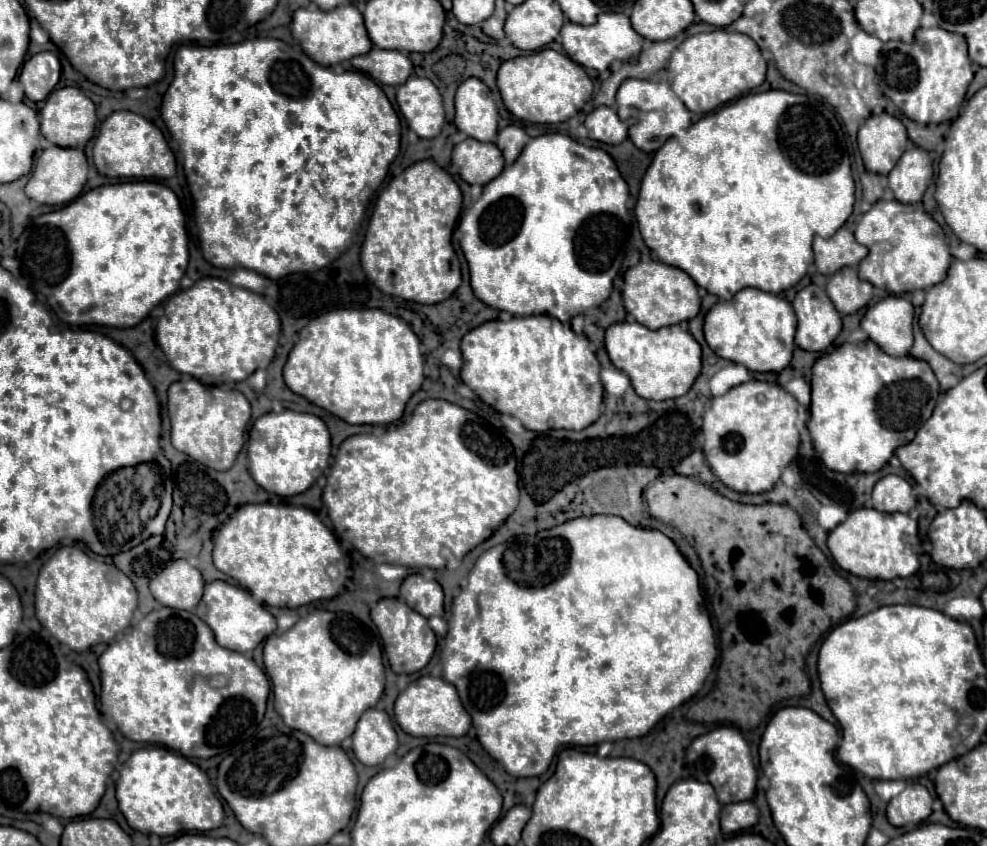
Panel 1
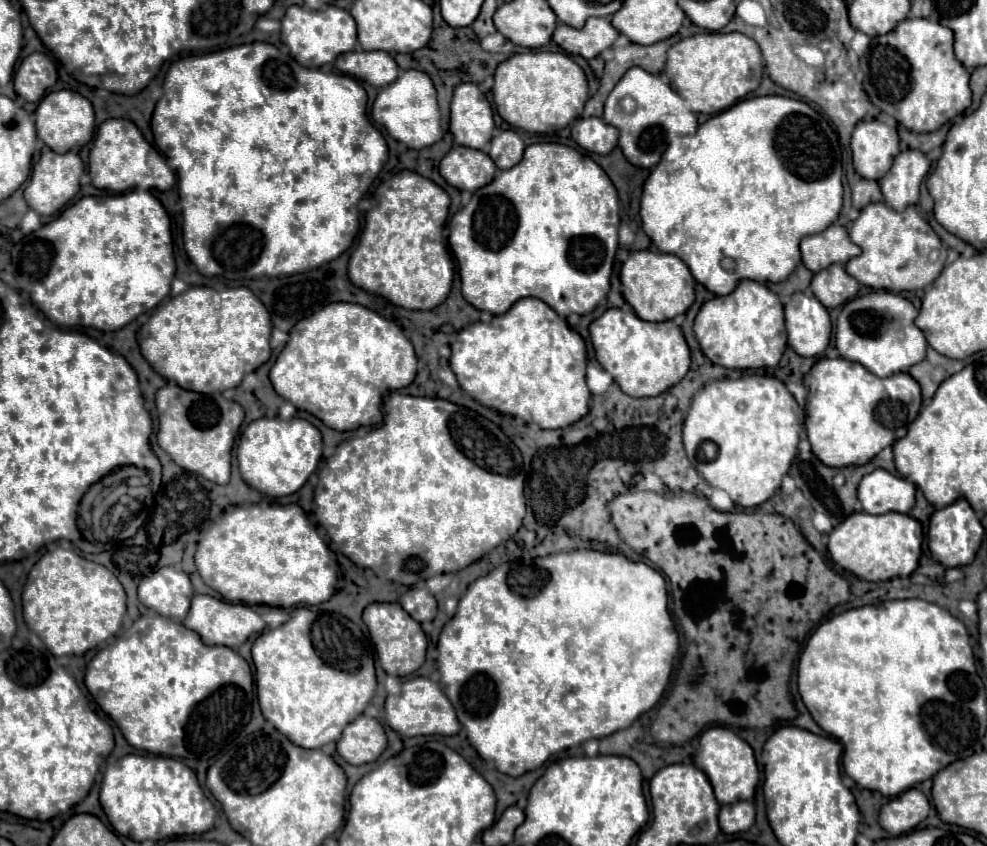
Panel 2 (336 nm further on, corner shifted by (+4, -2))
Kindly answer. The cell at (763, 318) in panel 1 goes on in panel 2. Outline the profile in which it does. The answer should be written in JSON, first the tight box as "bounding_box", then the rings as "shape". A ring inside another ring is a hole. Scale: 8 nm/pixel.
{"bounding_box":[694,280,786,368],"shape":[[[744,280],[728,296],[716,296],[702,304],[694,332],[702,352],[724,368],[762,368],[778,366],[786,350],[786,328],[780,298],[768,290],[766,284]]]}

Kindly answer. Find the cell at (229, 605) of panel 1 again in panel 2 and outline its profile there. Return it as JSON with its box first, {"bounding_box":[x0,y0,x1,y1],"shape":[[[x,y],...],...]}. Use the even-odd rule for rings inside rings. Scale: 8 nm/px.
{"bounding_box":[184,594,264,648],"shape":[[[196,594],[192,598],[192,608],[184,620],[184,626],[198,632],[206,644],[218,644],[228,648],[240,648],[252,634],[264,630],[264,620],[246,604],[232,604],[218,600],[208,594]]]}

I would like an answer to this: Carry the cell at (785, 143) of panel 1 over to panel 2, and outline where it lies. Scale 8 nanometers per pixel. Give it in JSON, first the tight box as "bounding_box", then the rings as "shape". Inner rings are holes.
{"bounding_box":[640,96,842,296],"shape":[[[754,96],[736,102],[734,106],[726,108],[724,112],[712,116],[706,120],[696,134],[692,136],[680,136],[678,140],[670,142],[666,152],[662,154],[662,160],[652,168],[650,176],[646,178],[642,186],[642,198],[640,198],[640,218],[642,218],[642,230],[650,236],[650,240],[658,246],[664,254],[678,256],[692,272],[692,276],[710,292],[718,296],[726,296],[734,292],[734,288],[742,280],[756,280],[756,282],[784,282],[794,268],[800,262],[798,244],[802,238],[824,232],[830,224],[838,220],[842,208],[842,166],[840,166],[840,148],[838,148],[838,136],[830,128],[830,124],[806,102],[786,96]],[[732,258],[736,262],[736,268],[732,272],[722,268],[722,260]]]}

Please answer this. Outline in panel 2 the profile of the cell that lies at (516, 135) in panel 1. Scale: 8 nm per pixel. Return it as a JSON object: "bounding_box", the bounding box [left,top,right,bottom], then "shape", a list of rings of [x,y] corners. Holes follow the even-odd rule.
{"bounding_box":[490,130,524,170],"shape":[[[504,130],[492,140],[490,158],[502,170],[518,164],[518,160],[522,160],[522,154],[524,154],[524,142],[514,130]]]}

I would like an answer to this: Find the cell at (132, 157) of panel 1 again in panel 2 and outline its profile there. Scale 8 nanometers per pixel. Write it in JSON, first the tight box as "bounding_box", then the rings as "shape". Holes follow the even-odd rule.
{"bounding_box":[88,118,176,192],"shape":[[[110,118],[100,124],[94,146],[90,150],[88,174],[96,188],[110,192],[126,192],[130,188],[170,190],[176,182],[176,176],[168,168],[164,156],[152,144],[146,142],[134,122],[124,118]]]}

